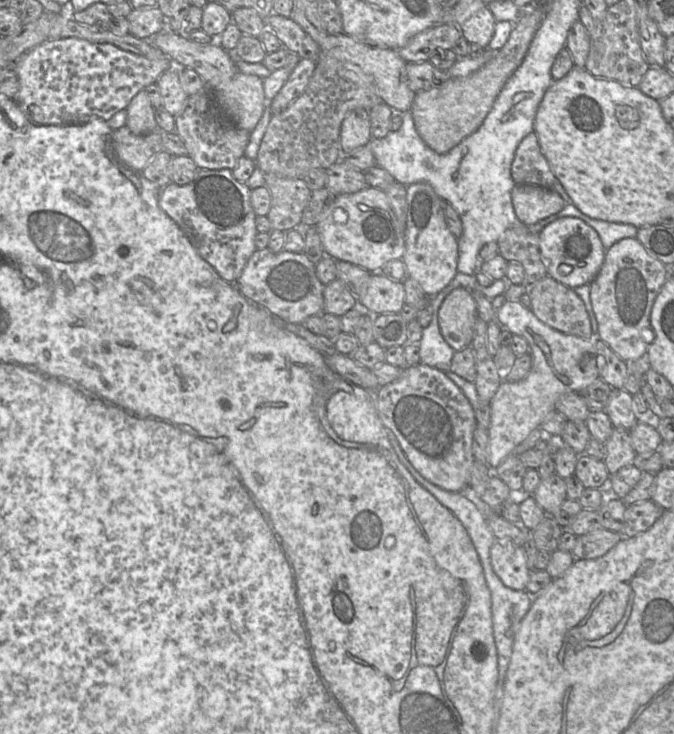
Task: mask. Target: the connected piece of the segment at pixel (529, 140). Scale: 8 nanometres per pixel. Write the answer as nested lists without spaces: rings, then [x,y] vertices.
[[[535,132],[526,135],[518,145],[511,166],[516,185],[552,188],[559,181],[543,155]]]

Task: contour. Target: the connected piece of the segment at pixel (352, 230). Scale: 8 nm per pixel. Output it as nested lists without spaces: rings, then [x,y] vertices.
[[[371,186],[356,193],[336,195],[315,227],[325,256],[351,263],[370,273],[380,273],[385,263],[401,259],[405,251],[404,231],[395,220],[386,194]]]

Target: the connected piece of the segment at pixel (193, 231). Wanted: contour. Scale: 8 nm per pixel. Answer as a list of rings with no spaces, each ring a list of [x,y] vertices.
[[[198,168],[193,181],[186,185],[177,185],[171,181],[159,194],[160,208],[177,223],[199,255],[228,283],[237,282],[256,250],[254,240],[258,230],[255,224],[256,213],[250,201],[251,190],[246,183],[238,181],[230,169]]]

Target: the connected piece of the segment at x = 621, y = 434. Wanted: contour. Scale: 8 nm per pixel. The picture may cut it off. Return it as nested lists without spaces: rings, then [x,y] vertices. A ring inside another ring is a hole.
[[[614,428],[605,446],[604,463],[610,475],[615,474],[623,467],[633,465],[637,453],[632,446],[630,430]]]

